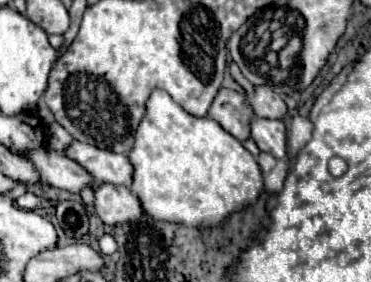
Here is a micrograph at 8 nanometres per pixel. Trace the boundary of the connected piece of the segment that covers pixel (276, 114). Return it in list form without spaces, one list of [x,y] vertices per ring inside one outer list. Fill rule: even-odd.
[[[254,86],[254,92],[246,94],[246,102],[258,118],[284,118],[288,112],[280,94],[276,94],[270,86]]]

